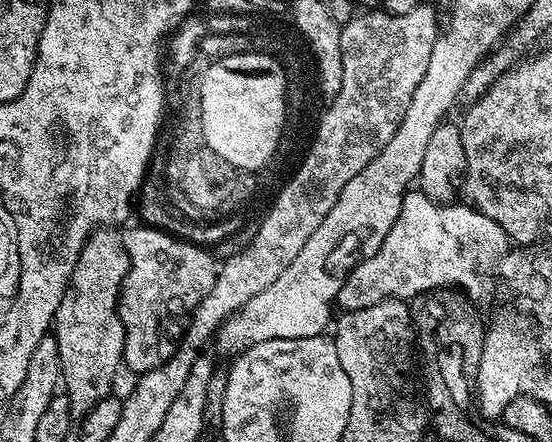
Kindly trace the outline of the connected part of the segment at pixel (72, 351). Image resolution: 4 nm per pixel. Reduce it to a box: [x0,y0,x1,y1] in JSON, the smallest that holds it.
[53,228,129,418]

